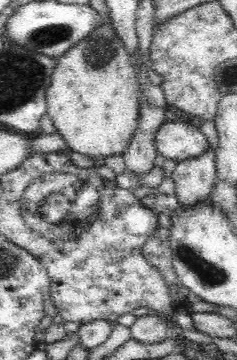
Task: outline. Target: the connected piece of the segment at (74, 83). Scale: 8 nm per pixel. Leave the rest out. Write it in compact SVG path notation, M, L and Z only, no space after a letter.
M112 21L109 24L102 22L84 42L71 47L57 58L45 99L47 117L53 121L56 131L63 137L70 152L89 155L96 162L102 162L109 155L122 155L138 124L139 89L134 67L130 65L129 55L121 39L115 34Z

